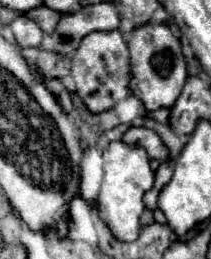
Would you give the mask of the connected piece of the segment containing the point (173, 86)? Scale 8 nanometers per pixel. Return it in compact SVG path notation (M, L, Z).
M147 24L133 30L133 36L129 40L129 54L131 54L131 80L129 80L131 94L139 98L149 112L159 108L171 108L173 102L179 98L187 78L187 66L181 54L179 38L171 32L167 24L157 26Z

